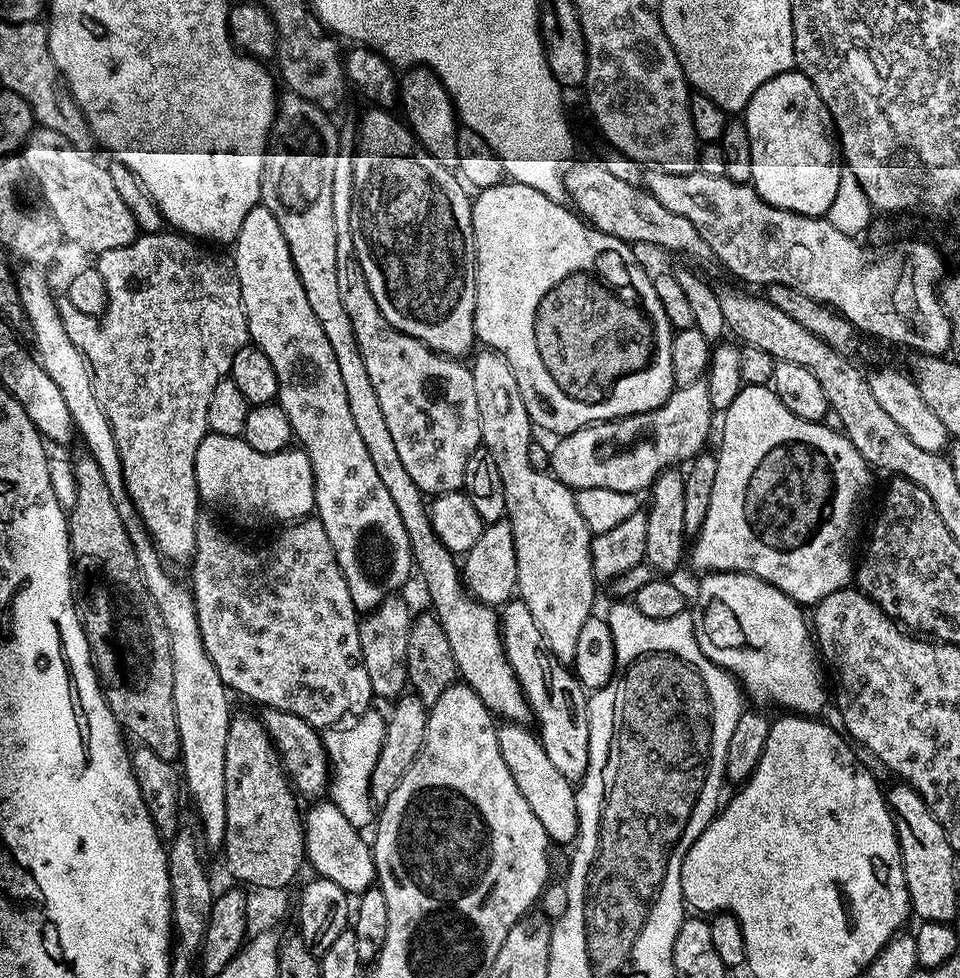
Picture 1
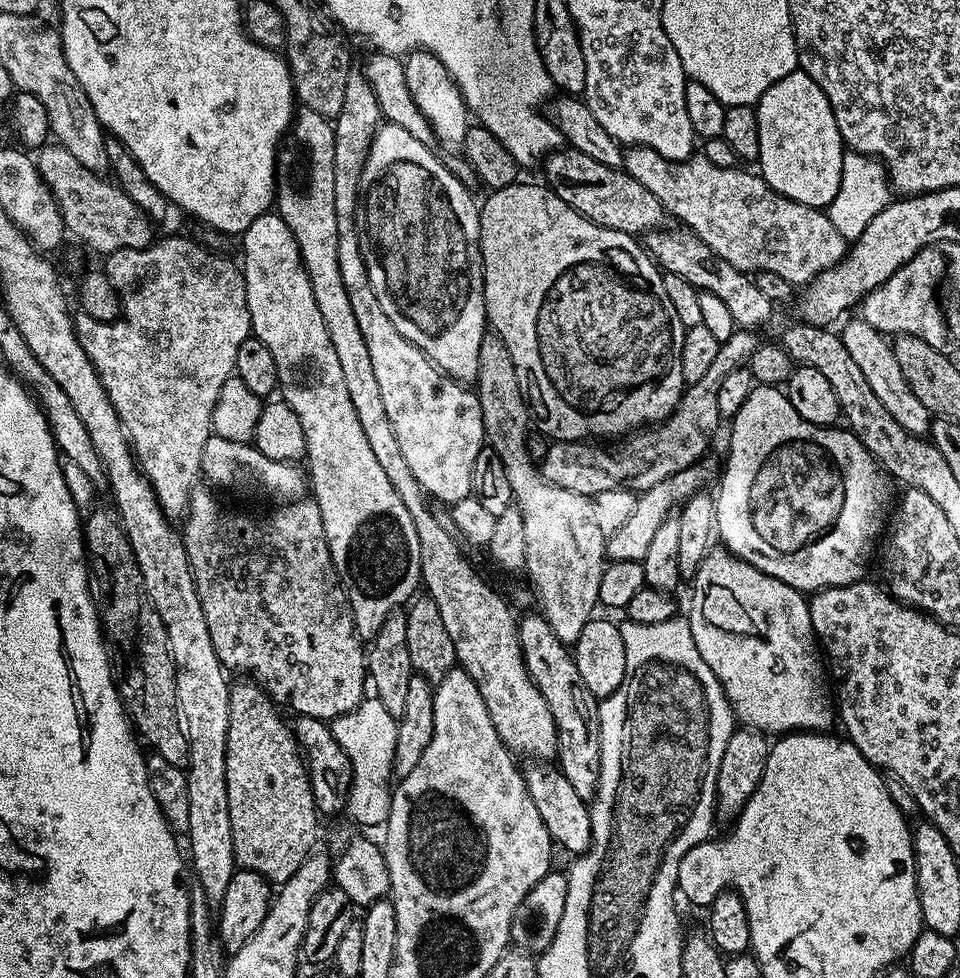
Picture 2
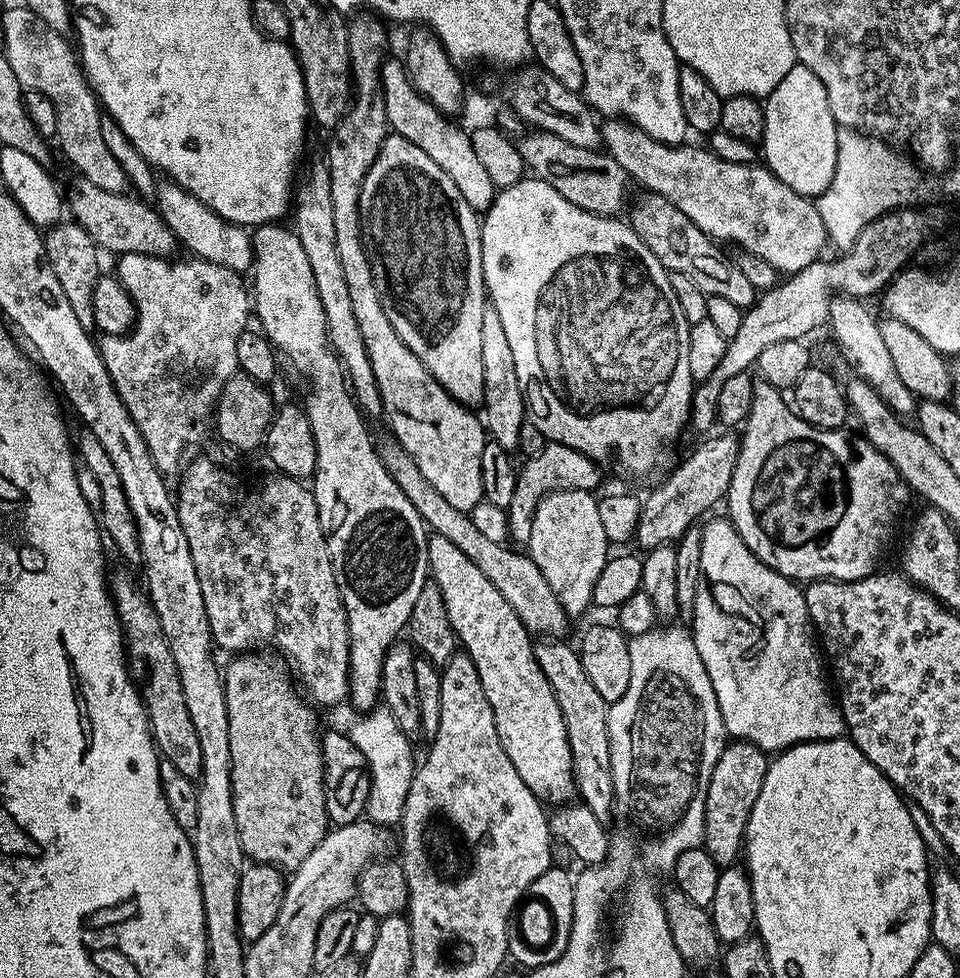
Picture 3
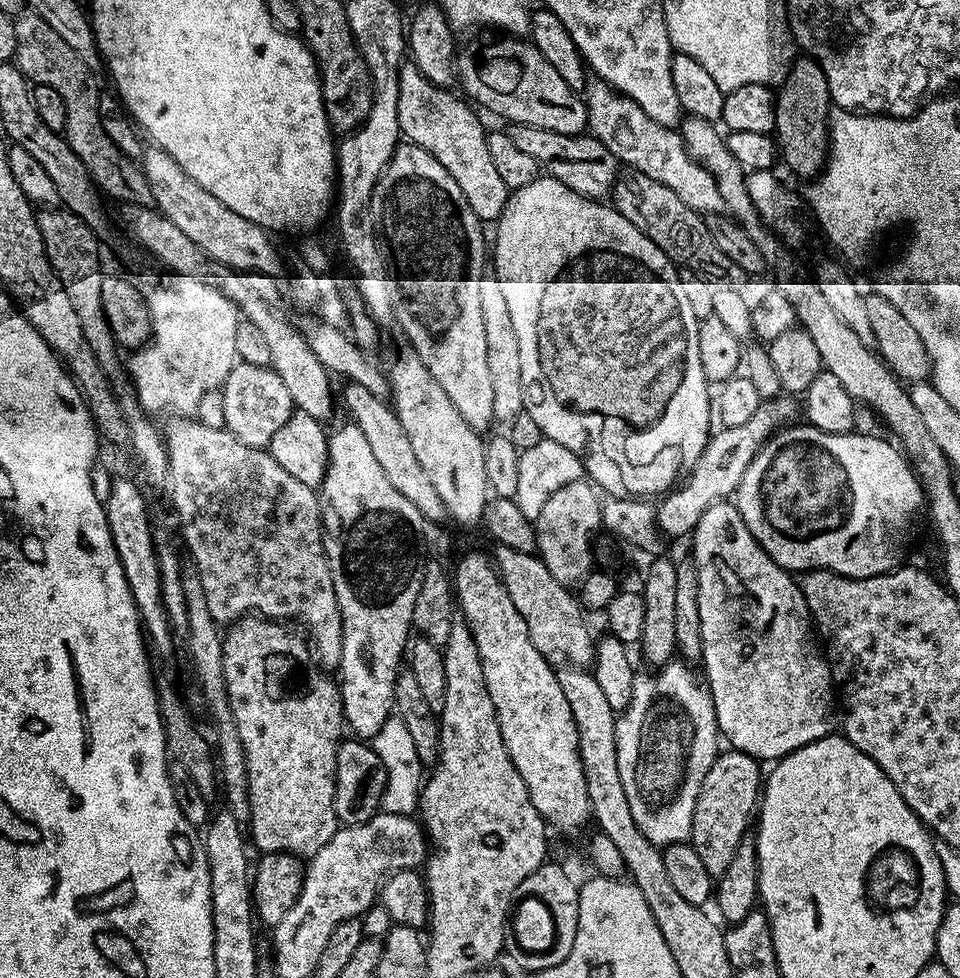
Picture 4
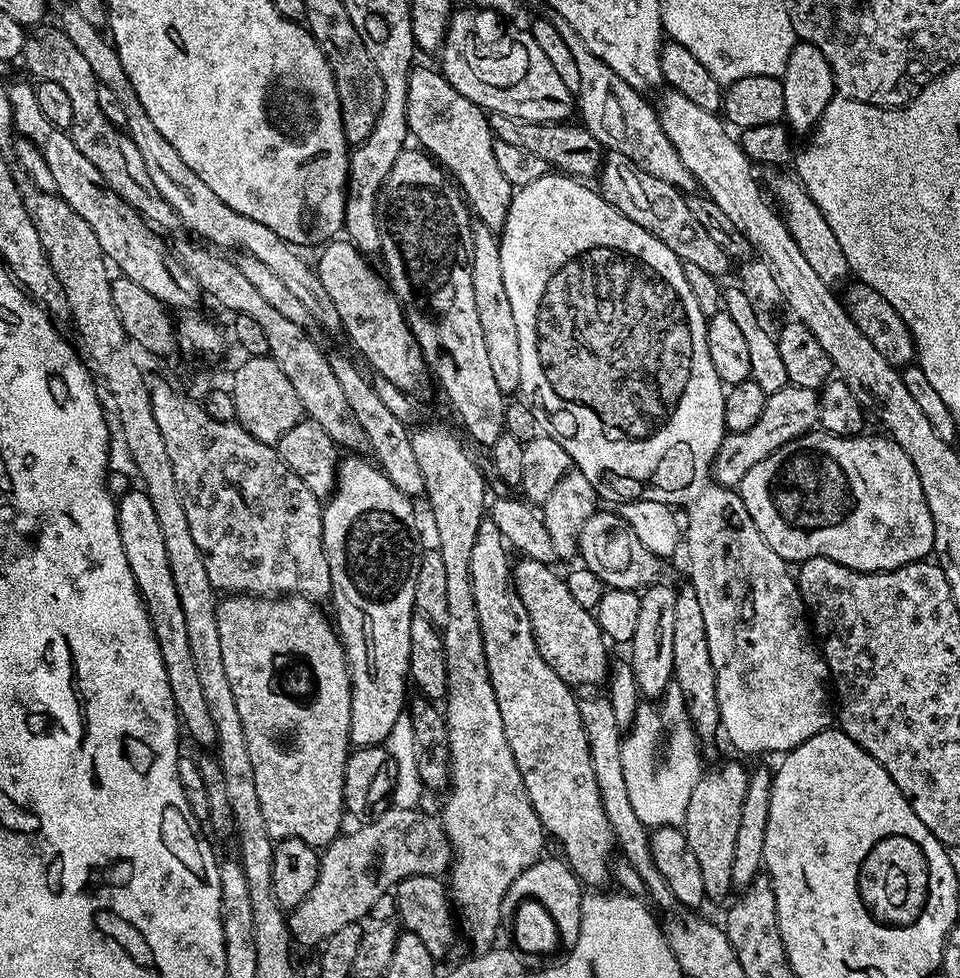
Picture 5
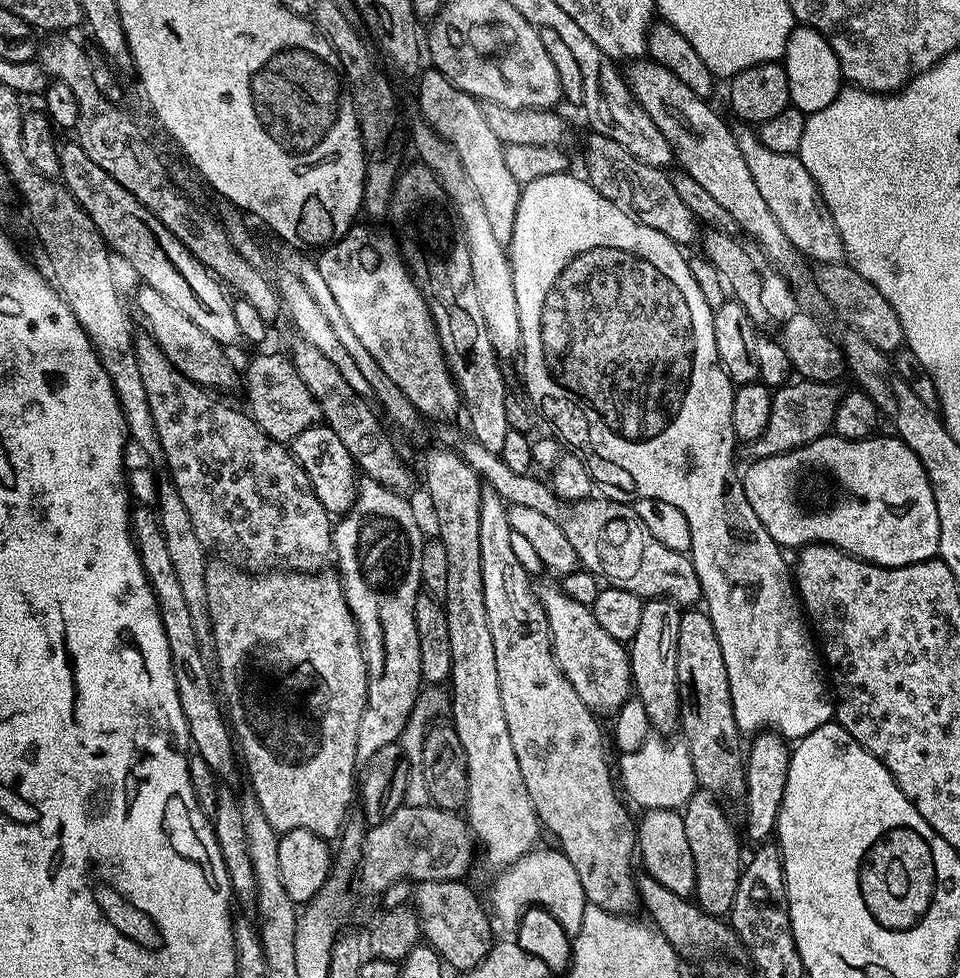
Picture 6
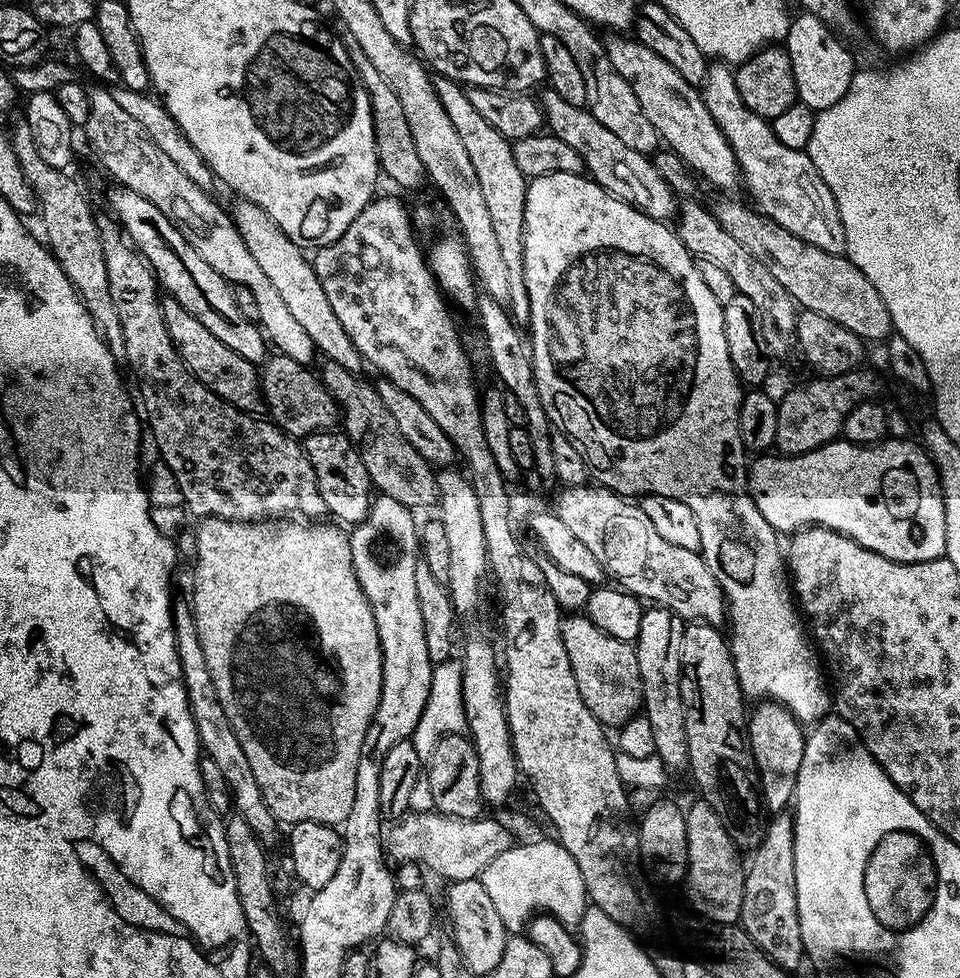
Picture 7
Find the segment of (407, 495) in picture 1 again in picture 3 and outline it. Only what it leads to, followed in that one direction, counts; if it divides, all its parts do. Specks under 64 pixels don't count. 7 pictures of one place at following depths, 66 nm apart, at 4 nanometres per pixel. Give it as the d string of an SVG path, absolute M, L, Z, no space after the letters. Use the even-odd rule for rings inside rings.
M459 554L451 555L429 555L430 580L442 592L442 602L446 602L446 614L450 614L450 626L459 647L468 655L470 662L474 662L474 670L478 670L482 691L486 693L486 702L490 702L490 710L494 714L494 726L498 730L502 750L506 750L506 758L514 762L518 778L526 782L528 789L538 799L549 805L552 803L552 806L563 805L569 799L567 796L574 792L570 742L558 698L554 698L554 690L550 682L546 682L546 674L542 674L536 661L533 637L518 618L518 614L514 614L510 602L506 602L506 598L502 598L502 594L494 590L494 582L490 582L490 578L486 578L486 574L482 574L482 570L474 562L470 562L470 558Z

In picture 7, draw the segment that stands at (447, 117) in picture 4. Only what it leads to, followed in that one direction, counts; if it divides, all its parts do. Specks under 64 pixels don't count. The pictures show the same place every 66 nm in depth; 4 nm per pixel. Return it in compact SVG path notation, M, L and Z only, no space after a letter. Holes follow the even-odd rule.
M437 75L434 80L438 101L446 110L446 115L462 138L462 143L469 151L470 161L478 174L478 183L482 186L483 197L486 198L487 212L490 213L491 224L499 243L499 251L507 267L509 282L509 298L506 307L517 325L527 325L530 318L530 294L526 294L526 278L524 277L524 215L526 214L526 194L528 180L514 163L512 145L474 106L470 103L467 91L460 84L446 76Z

